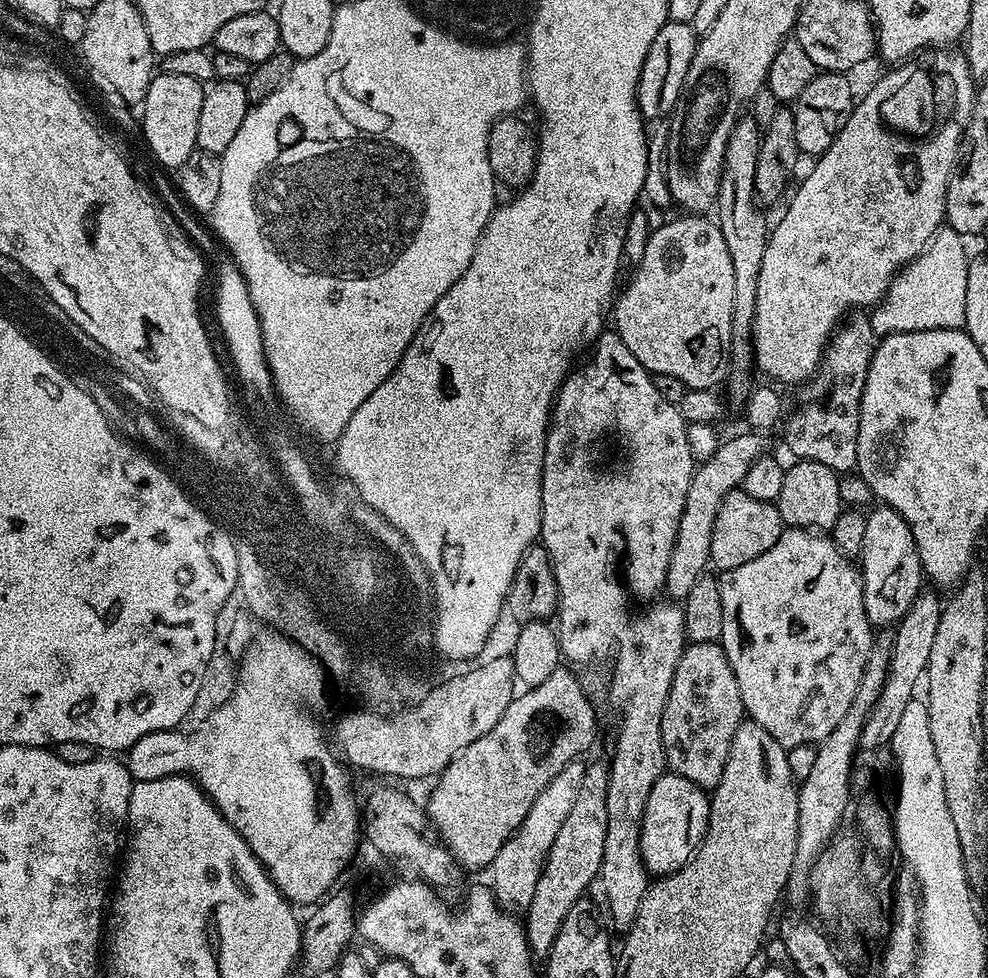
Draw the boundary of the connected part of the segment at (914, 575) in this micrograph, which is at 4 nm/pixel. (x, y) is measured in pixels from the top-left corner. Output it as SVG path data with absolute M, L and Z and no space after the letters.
M876 506L867 513L867 517L866 534L862 537L862 550L858 557L860 579L864 582L866 618L872 623L873 629L888 630L900 623L906 610L910 610L910 602L914 602L916 595L922 591L920 555L914 542L914 534L910 534L910 526L906 526L906 518L902 518L902 514L898 514L895 508Z

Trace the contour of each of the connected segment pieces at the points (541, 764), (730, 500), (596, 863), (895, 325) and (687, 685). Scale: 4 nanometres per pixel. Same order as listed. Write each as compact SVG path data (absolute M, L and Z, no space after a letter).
M560 666L554 670L554 674L547 678L546 682L542 682L534 688L525 687L513 700L510 706L506 706L506 714L502 714L502 718L498 718L498 723L494 725L494 730L490 730L486 734L482 734L482 738L478 738L478 742L470 742L470 746L466 746L466 750L462 750L455 758L446 766L446 770L435 777L432 793L428 796L428 804L426 803L426 815L430 821L431 827L434 829L439 841L448 849L453 860L461 869L469 868L470 871L476 872L479 868L487 869L498 856L498 852L512 835L515 834L519 827L522 826L523 819L530 812L530 808L534 805L535 799L539 794L550 785L550 782L557 778L562 768L575 761L577 758L583 757L583 752L591 746L596 740L596 708L592 705L590 697L584 693L584 688L580 685L581 677L577 675L571 667Z
M742 490L726 494L722 506L718 508L718 518L714 518L714 534L710 542L711 567L729 572L734 570L734 566L742 566L758 558L758 554L766 554L766 550L778 542L785 527L784 519L773 501L750 498L750 494Z
M607 759L589 761L586 764L577 799L554 839L536 884L534 896L526 909L528 916L524 918L524 925L528 946L533 957L537 959L547 959L554 938L561 929L562 918L569 913L570 906L576 904L587 893L586 888L591 882L593 884L599 875L602 855L605 853L606 820L609 818L606 809L609 770L610 764Z
M941 227L931 242L897 272L886 294L870 312L877 337L883 338L895 332L964 327L966 274L970 267L970 255L964 244L965 241L952 228Z
M717 641L689 643L678 662L678 670L674 670L666 710L662 710L662 746L667 771L694 782L699 788L716 788L718 778L722 778L722 766L726 766L726 754L730 754L734 730L738 730L745 718L738 678L734 678L724 647Z

